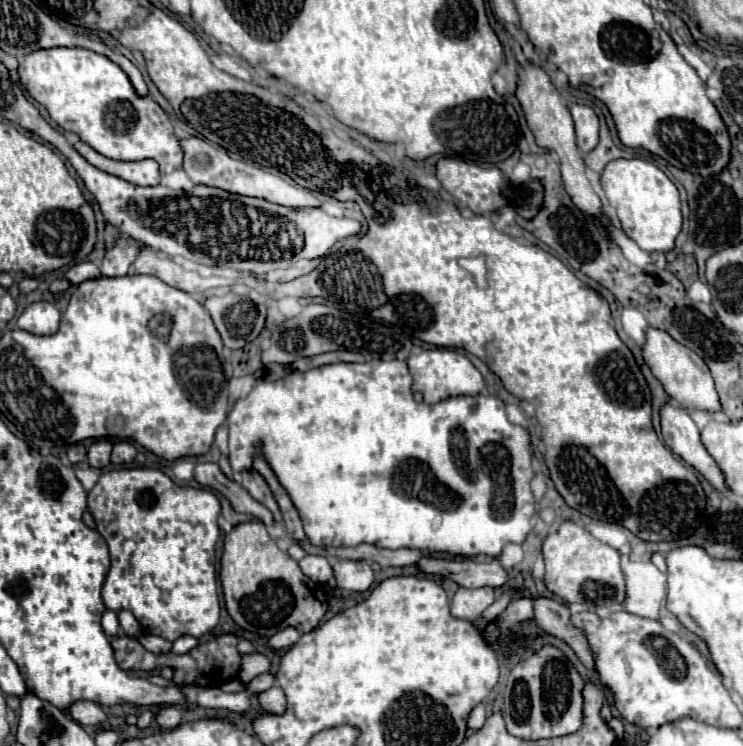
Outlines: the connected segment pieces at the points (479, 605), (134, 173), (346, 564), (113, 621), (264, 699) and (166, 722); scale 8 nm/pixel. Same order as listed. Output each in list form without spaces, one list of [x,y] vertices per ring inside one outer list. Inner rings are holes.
[[[459,588],[451,600],[451,616],[459,620],[477,618],[487,606],[495,602],[493,588]]]
[[[77,142],[75,144],[75,150],[89,162],[93,164],[95,168],[107,172],[107,174],[113,174],[113,176],[119,176],[131,184],[137,184],[137,186],[157,186],[161,182],[161,170],[159,170],[159,164],[151,158],[147,160],[135,160],[135,162],[123,162],[123,160],[111,160],[111,158],[105,158],[103,154],[95,152],[89,144],[85,142]]]
[[[335,560],[333,570],[337,586],[347,592],[365,592],[375,582],[375,574],[365,560]]]
[[[105,610],[103,618],[101,618],[101,626],[109,638],[119,636],[119,620],[117,620],[117,614],[113,610]]]
[[[273,686],[267,692],[259,694],[259,702],[269,714],[281,714],[281,710],[285,710],[285,694],[279,686]]]
[[[177,706],[161,708],[161,710],[157,712],[157,724],[159,724],[159,728],[163,728],[163,730],[173,730],[175,726],[179,726],[181,714],[183,714],[183,712],[181,712]]]

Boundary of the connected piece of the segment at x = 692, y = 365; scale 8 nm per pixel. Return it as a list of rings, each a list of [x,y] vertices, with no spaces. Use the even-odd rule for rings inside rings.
[[[651,328],[647,332],[647,346],[643,348],[643,358],[651,368],[653,376],[663,384],[665,392],[681,406],[685,406],[689,412],[695,412],[695,410],[703,410],[711,414],[721,412],[721,402],[713,384],[711,372],[707,364],[693,350],[687,350],[687,346],[675,342],[669,334],[663,334],[663,330]]]

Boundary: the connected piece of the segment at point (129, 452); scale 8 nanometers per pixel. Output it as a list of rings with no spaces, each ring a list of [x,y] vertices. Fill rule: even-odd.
[[[117,442],[115,446],[113,446],[111,453],[111,463],[112,464],[129,464],[129,462],[133,462],[135,460],[135,456],[137,456],[137,450],[135,450],[135,446],[131,444],[131,442]]]

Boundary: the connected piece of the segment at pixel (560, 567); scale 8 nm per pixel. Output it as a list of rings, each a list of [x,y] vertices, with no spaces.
[[[561,522],[561,526],[545,538],[543,556],[545,556],[545,584],[561,600],[569,604],[589,602],[595,606],[607,606],[605,600],[611,600],[611,604],[623,602],[625,582],[619,566],[621,560],[619,552],[593,538],[585,528],[577,526],[575,522]]]

